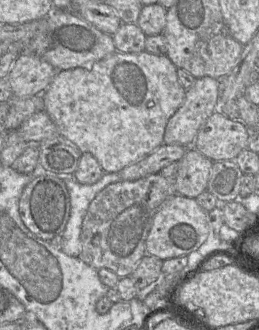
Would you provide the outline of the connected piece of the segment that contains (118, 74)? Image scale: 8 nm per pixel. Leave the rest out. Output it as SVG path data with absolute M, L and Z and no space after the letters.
M146 51L114 52L88 66L57 72L42 93L44 111L55 123L58 134L74 143L82 153L92 154L105 173L118 172L163 144L168 120L181 106L186 94L178 80L177 69L167 55Z

